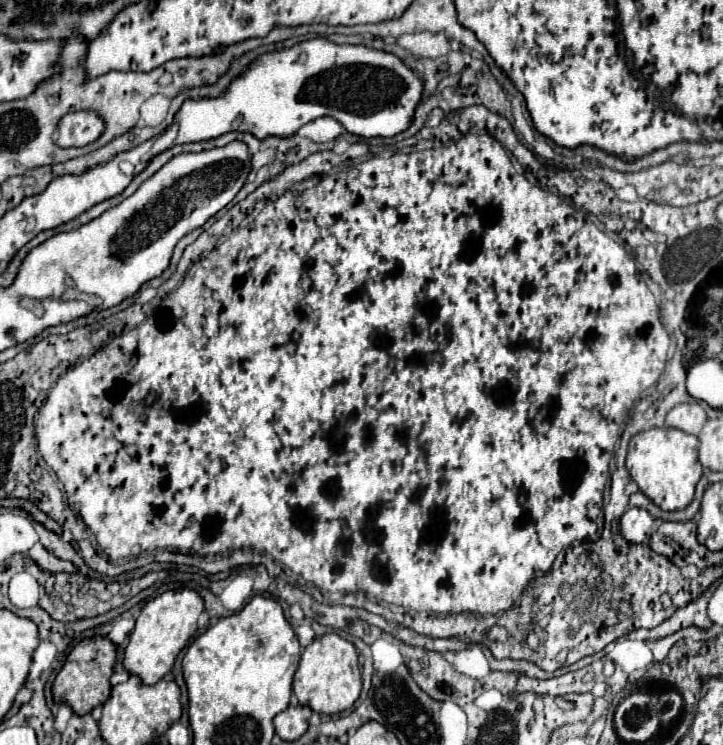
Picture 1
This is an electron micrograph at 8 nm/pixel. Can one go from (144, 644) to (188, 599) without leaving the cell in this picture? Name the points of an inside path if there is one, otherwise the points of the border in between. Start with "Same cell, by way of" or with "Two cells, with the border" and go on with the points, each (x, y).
Same cell, by way of (167, 623)

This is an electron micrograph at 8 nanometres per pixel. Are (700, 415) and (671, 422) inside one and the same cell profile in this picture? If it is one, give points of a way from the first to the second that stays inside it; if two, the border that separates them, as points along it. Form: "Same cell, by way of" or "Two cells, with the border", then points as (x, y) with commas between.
Same cell, by way of (687, 422)

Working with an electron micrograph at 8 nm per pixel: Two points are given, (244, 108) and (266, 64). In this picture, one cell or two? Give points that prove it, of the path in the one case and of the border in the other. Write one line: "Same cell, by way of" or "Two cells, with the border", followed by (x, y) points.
Same cell, by way of (258, 86)

